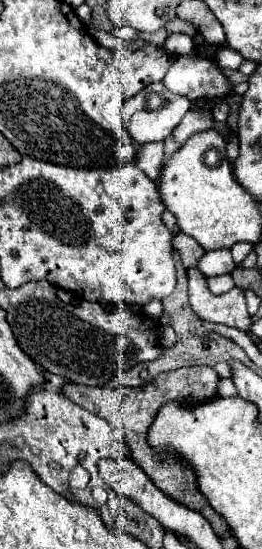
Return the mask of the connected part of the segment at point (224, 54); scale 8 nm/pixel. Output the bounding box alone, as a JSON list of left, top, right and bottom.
[216,47,244,71]

